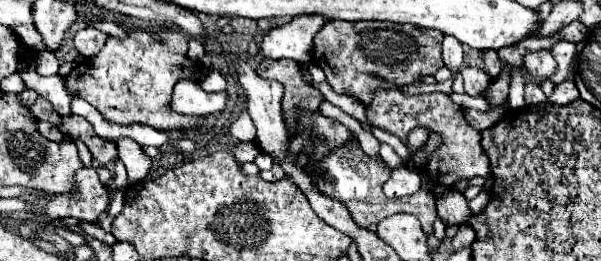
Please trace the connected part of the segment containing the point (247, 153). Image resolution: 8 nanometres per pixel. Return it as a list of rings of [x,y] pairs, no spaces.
[[[239,142],[233,148],[233,154],[239,162],[253,162],[261,154],[261,148],[255,142]]]

